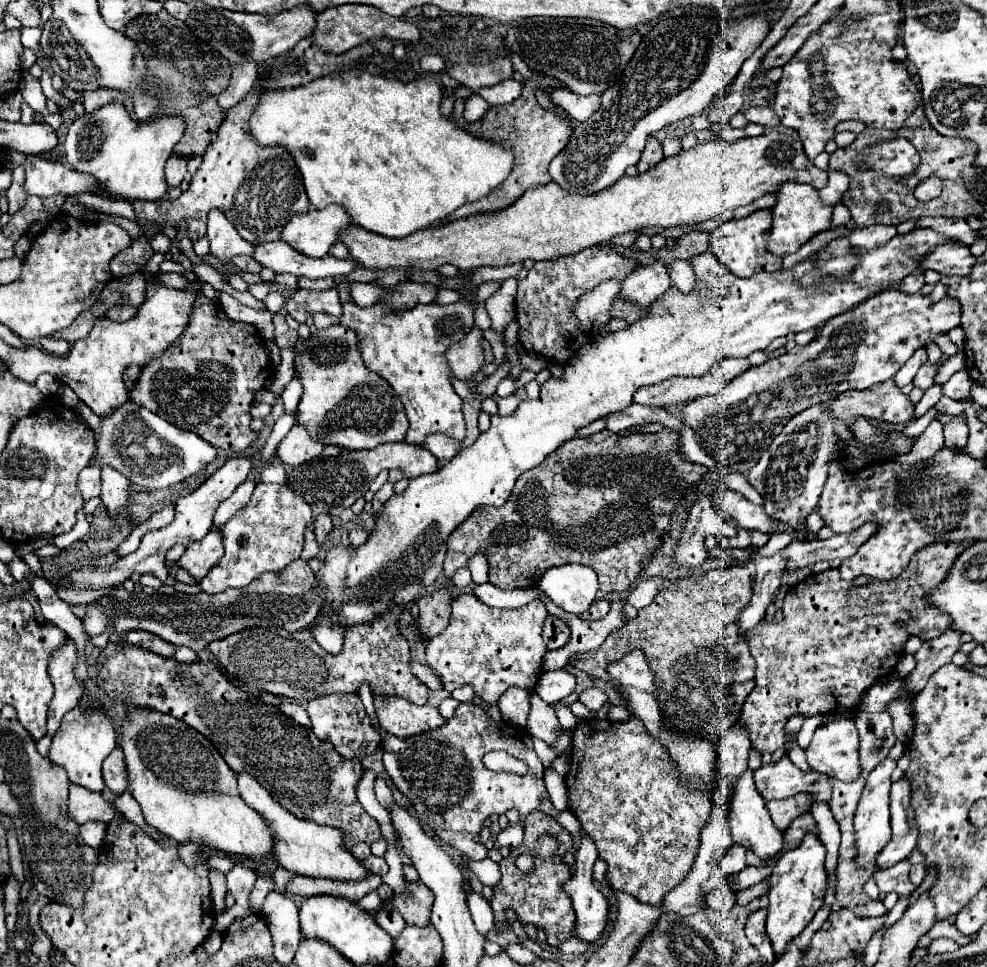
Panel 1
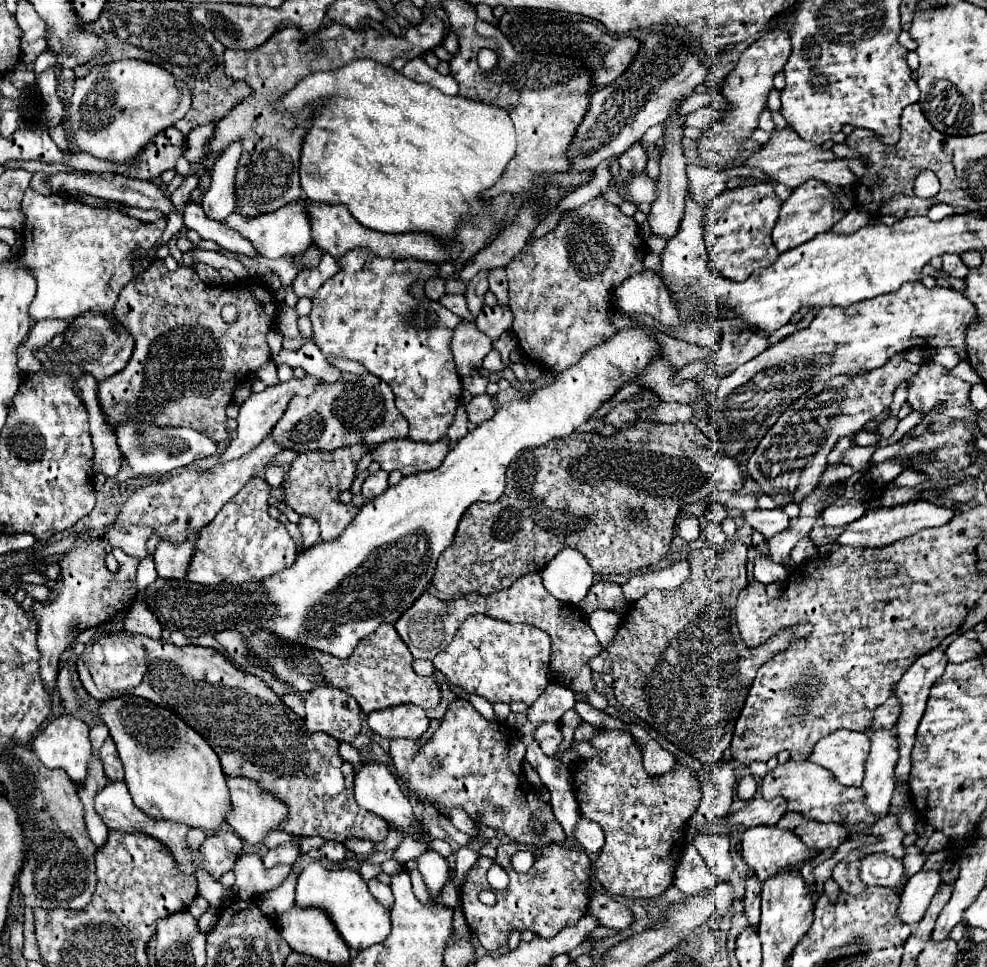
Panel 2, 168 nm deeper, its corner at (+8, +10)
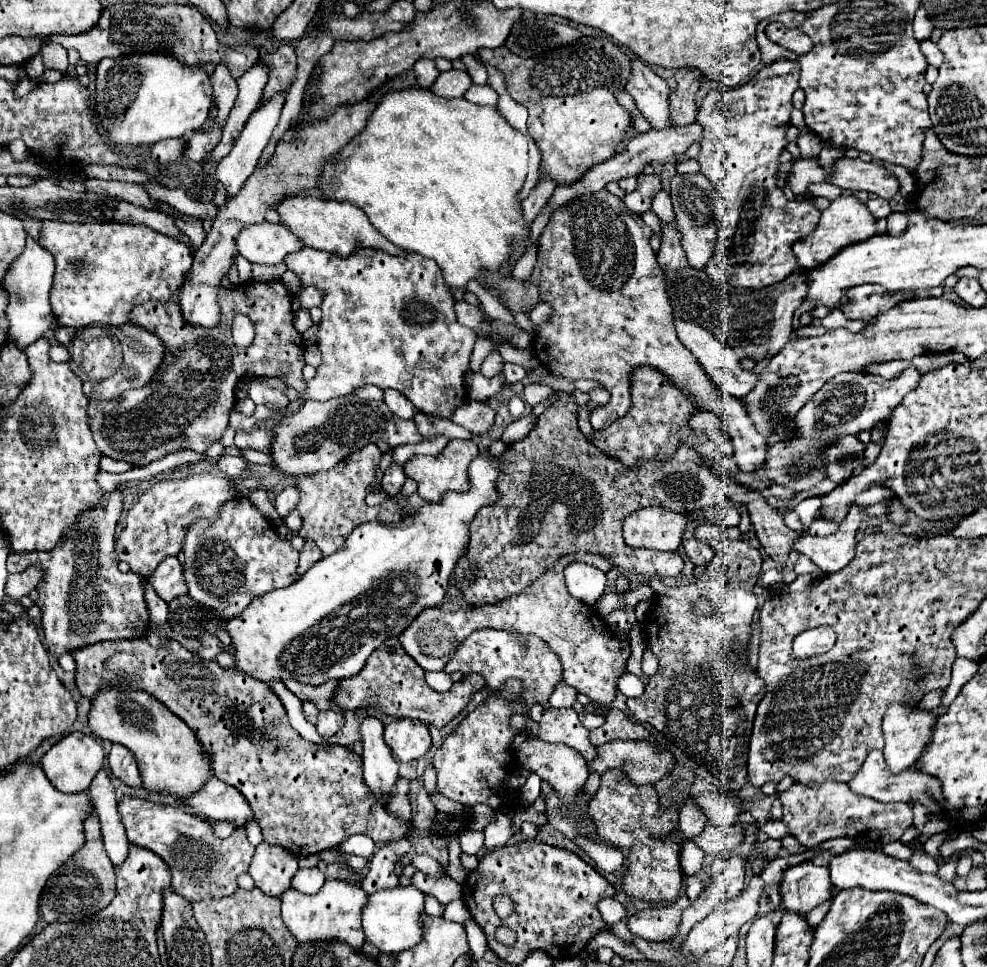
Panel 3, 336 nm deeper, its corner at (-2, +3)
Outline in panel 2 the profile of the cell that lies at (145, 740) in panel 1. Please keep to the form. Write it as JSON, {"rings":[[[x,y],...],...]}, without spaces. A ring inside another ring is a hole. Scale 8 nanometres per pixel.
{"rings":[[[119,696],[105,700],[97,716],[103,720],[103,724],[109,728],[111,738],[115,740],[119,758],[125,768],[125,784],[137,808],[141,808],[155,820],[173,820],[185,826],[199,828],[203,832],[215,832],[221,826],[227,828],[229,818],[227,776],[223,774],[219,758],[213,752],[213,748],[185,720],[181,720],[167,708],[137,696]]]}

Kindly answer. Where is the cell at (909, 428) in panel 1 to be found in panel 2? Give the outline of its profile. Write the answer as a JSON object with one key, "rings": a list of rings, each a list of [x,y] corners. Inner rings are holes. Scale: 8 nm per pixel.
{"rings":[[[889,417],[886,420],[884,420],[883,422],[879,422],[879,423],[874,422],[874,425],[873,425],[873,420],[871,420],[868,423],[868,425],[865,424],[863,429],[871,430],[871,431],[878,430],[878,431],[880,431],[880,433],[882,434],[883,437],[887,438],[887,437],[891,436],[893,434],[893,432],[896,430],[898,423],[899,423],[899,419],[893,418],[893,417]]]}

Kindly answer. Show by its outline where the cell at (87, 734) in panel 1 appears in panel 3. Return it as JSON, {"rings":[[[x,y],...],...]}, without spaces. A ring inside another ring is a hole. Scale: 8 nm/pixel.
{"rings":[[[75,731],[75,733],[69,733],[67,737],[63,737],[59,743],[55,743],[43,755],[41,767],[43,767],[47,779],[53,787],[57,787],[63,793],[79,793],[79,791],[85,791],[91,785],[93,777],[103,767],[103,761],[105,761],[103,745],[95,737]]]}

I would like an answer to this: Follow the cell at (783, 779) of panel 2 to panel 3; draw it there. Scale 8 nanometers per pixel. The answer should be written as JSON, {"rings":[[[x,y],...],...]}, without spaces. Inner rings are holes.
{"rings":[[[825,781],[815,787],[793,783],[791,789],[779,793],[779,799],[783,805],[783,823],[787,825],[787,833],[803,847],[817,847],[819,843],[835,837],[881,841],[885,845],[899,841],[913,823],[913,811],[907,803],[879,803],[869,797],[855,795],[847,783],[837,781]]]}

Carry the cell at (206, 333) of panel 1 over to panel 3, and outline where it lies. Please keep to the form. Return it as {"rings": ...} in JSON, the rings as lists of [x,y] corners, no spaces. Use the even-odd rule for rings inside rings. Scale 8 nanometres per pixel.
{"rings":[[[269,281],[269,283],[253,283],[251,285],[239,285],[231,289],[219,291],[219,305],[221,305],[221,323],[213,329],[201,329],[201,327],[189,327],[183,321],[183,315],[179,311],[179,303],[143,303],[137,305],[131,313],[131,321],[145,327],[147,331],[155,333],[167,347],[165,361],[157,373],[157,379],[151,381],[147,387],[125,391],[117,401],[89,401],[87,419],[89,427],[93,431],[93,439],[99,447],[101,455],[107,455],[111,459],[123,459],[131,463],[133,467],[143,467],[147,463],[153,463],[169,453],[191,449],[195,453],[205,453],[215,441],[221,439],[223,431],[229,425],[229,411],[235,405],[235,387],[237,381],[243,375],[275,375],[283,377],[287,387],[297,389],[299,395],[307,389],[307,383],[301,375],[301,369],[305,367],[303,351],[305,343],[303,337],[293,327],[293,309],[291,309],[293,295],[285,289],[281,281]],[[241,313],[247,315],[253,321],[255,327],[255,339],[249,347],[237,347],[233,343],[231,325],[233,317]]]}

